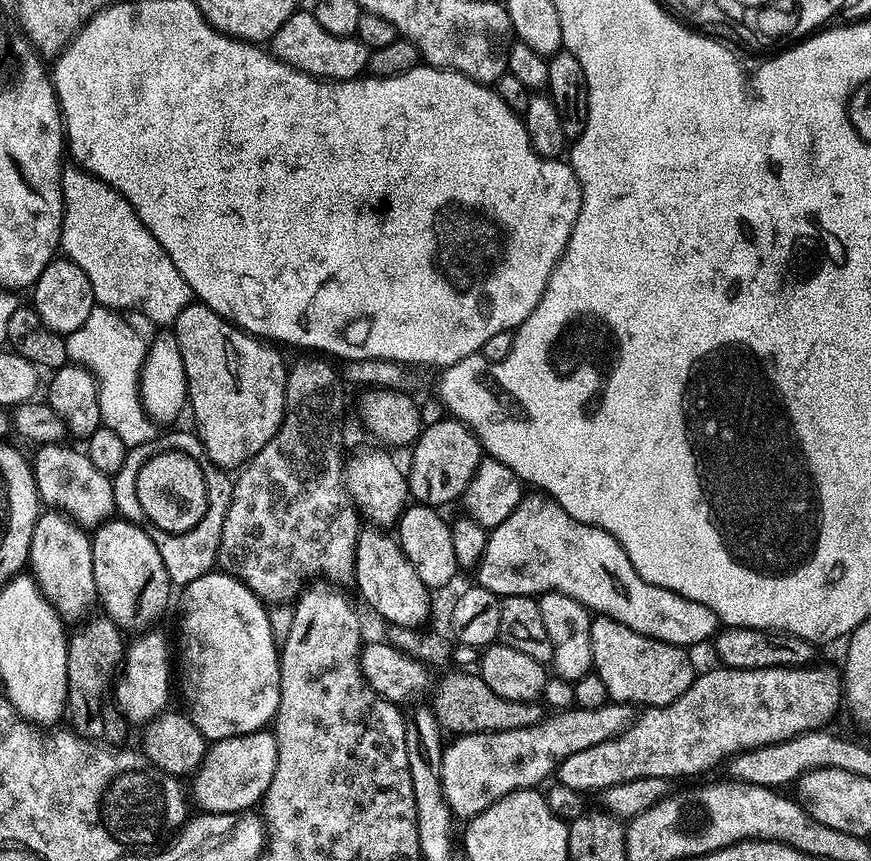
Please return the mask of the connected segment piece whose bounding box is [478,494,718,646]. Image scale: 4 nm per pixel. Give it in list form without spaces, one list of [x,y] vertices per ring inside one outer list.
[[[547,494],[532,495],[536,496],[525,495],[506,522],[489,531],[478,569],[479,587],[488,588],[501,598],[539,598],[545,592],[566,594],[589,613],[622,622],[622,626],[642,634],[646,640],[660,640],[666,646],[700,644],[715,637],[718,621],[714,610],[646,582],[634,570],[624,547],[609,532],[570,518]]]

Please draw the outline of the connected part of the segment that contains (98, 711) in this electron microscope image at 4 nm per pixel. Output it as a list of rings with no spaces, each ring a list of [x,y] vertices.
[[[103,614],[97,616],[97,620],[89,619],[81,623],[77,627],[81,628],[68,636],[66,720],[72,723],[69,724],[71,731],[77,736],[116,746],[123,741],[120,739],[127,734],[128,728],[130,729],[129,721],[114,703],[114,681],[126,655],[126,640],[120,637],[123,635],[121,629],[116,627],[116,623]]]

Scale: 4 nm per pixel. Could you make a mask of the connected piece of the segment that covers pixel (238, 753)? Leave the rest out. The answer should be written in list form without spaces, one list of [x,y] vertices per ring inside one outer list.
[[[261,730],[241,736],[213,740],[207,745],[201,762],[194,769],[190,800],[197,809],[210,812],[247,812],[255,809],[273,777],[276,765],[276,737]]]

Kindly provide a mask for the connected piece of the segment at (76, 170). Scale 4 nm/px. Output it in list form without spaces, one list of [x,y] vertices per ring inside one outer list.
[[[79,166],[71,167],[65,167],[60,173],[60,185],[62,186],[62,194],[64,195],[64,217],[62,218],[62,226],[60,227],[60,248],[63,255],[67,259],[74,261],[78,266],[78,270],[82,270],[82,274],[86,274],[86,278],[90,278],[90,290],[94,294],[96,304],[99,307],[111,308],[113,310],[133,308],[134,311],[141,312],[152,324],[162,324],[158,326],[175,325],[178,314],[182,314],[182,310],[186,310],[186,306],[193,303],[194,300],[186,278],[182,278],[182,274],[178,274],[178,266],[174,262],[170,262],[170,254],[166,254],[166,250],[162,250],[158,238],[154,238],[154,234],[150,234],[150,230],[146,230],[146,226],[138,218],[134,206],[130,206],[128,199],[117,188],[112,188],[105,180],[99,180],[97,176],[90,175],[89,172],[84,171]]]

